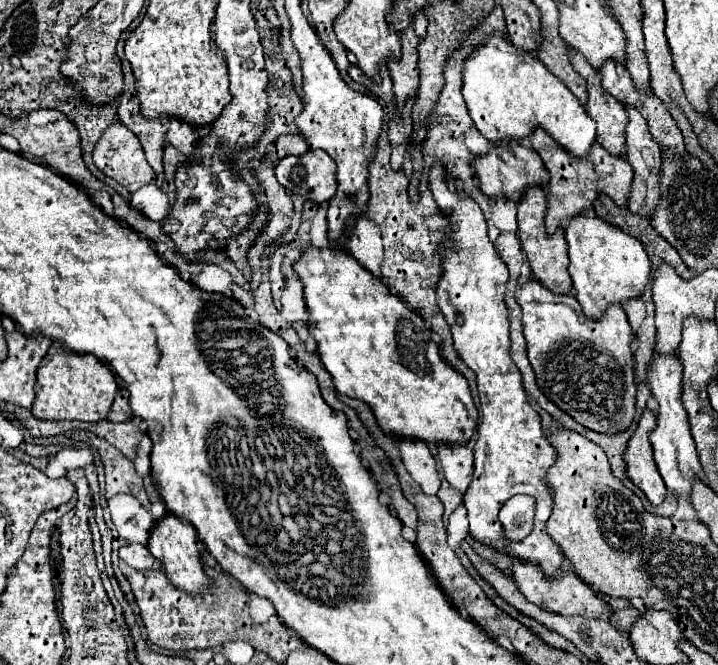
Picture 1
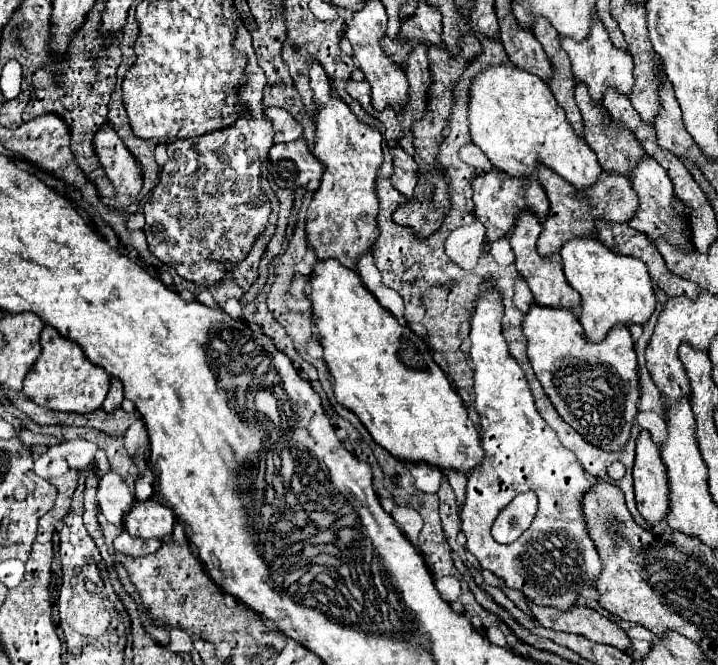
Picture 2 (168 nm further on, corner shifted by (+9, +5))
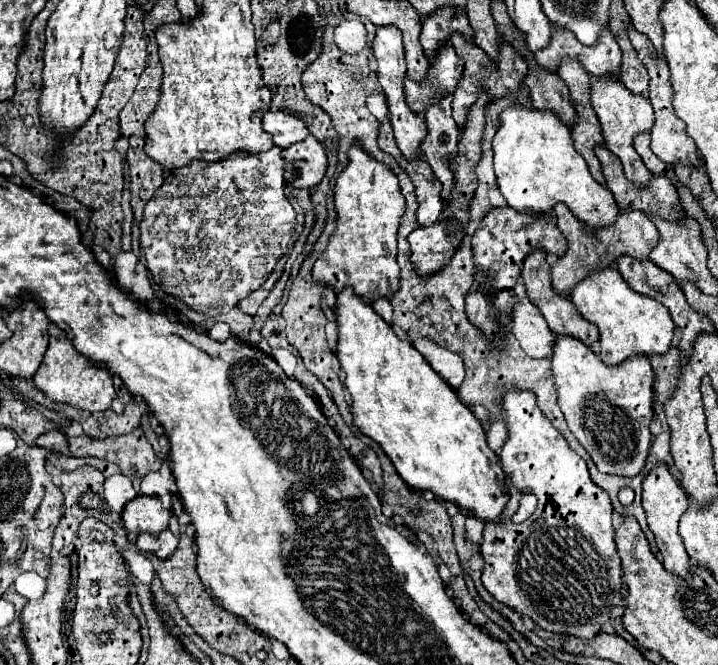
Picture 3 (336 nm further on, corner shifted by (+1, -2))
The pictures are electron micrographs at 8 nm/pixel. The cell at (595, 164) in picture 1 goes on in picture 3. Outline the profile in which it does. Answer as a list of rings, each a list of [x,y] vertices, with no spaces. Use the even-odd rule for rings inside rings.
[[[556,204],[554,206],[554,216],[558,220],[558,228],[564,232],[566,240],[568,240],[568,250],[558,256],[556,264],[552,264],[552,284],[556,292],[562,294],[570,294],[570,288],[582,280],[582,276],[586,276],[586,272],[590,270],[598,270],[604,266],[612,266],[610,262],[616,264],[616,258],[620,254],[630,254],[634,258],[648,258],[650,248],[658,242],[658,230],[656,226],[648,220],[648,216],[644,212],[638,210],[620,210],[616,216],[616,222],[598,230],[592,230],[590,226],[582,224],[570,210],[566,204]]]

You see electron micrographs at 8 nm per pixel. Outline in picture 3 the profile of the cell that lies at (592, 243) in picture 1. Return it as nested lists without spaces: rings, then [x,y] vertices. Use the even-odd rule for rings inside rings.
[[[608,266],[602,270],[592,270],[572,288],[570,298],[582,316],[598,326],[600,358],[606,364],[620,364],[632,354],[664,354],[670,348],[674,322],[668,308],[662,306],[662,302],[632,290],[616,268]]]

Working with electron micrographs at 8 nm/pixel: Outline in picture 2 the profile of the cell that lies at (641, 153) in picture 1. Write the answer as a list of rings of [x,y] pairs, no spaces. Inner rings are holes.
[[[646,155],[634,169],[634,175],[632,175],[632,187],[638,195],[638,211],[634,215],[634,219],[628,223],[632,229],[644,233],[650,241],[656,241],[656,239],[666,239],[670,245],[682,249],[682,251],[692,251],[692,243],[690,243],[690,231],[688,227],[684,225],[682,217],[674,211],[672,207],[672,199],[674,199],[674,187],[672,187],[672,181],[670,177],[666,175],[666,171],[650,157]]]

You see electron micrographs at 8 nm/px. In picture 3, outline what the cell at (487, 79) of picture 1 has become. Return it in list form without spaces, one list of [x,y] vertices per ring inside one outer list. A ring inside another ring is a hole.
[[[510,104],[500,114],[500,126],[492,140],[496,182],[506,202],[516,210],[550,214],[556,202],[564,202],[572,214],[588,226],[600,228],[616,220],[618,206],[610,190],[596,182],[586,160],[574,150],[570,126],[554,110],[536,110],[526,104]]]

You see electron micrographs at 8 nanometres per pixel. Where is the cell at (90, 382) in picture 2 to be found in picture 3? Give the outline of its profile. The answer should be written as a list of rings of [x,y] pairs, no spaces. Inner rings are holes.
[[[50,324],[48,334],[50,334],[50,344],[48,344],[48,350],[44,354],[44,360],[38,368],[38,372],[32,378],[34,386],[42,394],[52,398],[54,402],[70,404],[70,406],[74,406],[78,410],[84,410],[84,412],[108,410],[114,396],[116,396],[116,390],[112,386],[112,374],[106,372],[104,368],[94,366],[80,352],[72,350],[70,340],[66,338],[66,334],[56,324]]]

